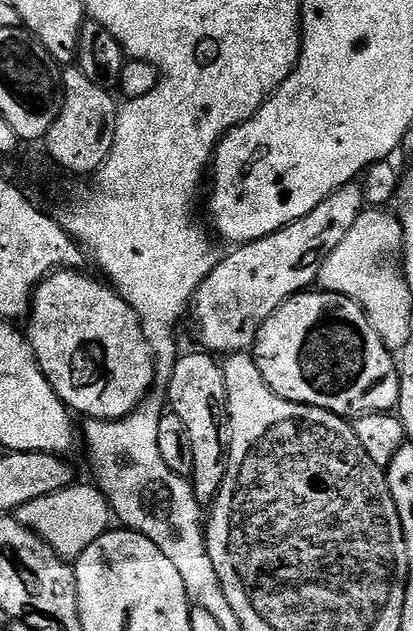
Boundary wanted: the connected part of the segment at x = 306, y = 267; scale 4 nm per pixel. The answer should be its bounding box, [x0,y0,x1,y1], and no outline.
[195,183,365,354]

